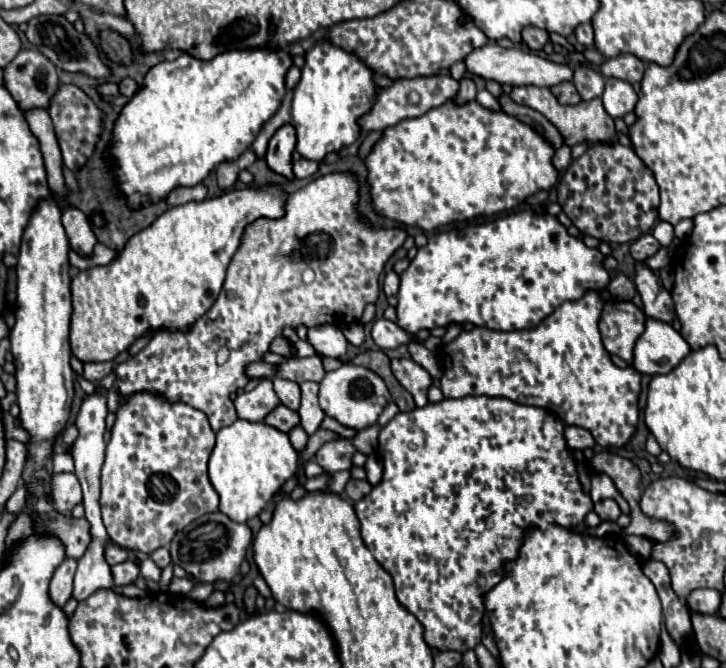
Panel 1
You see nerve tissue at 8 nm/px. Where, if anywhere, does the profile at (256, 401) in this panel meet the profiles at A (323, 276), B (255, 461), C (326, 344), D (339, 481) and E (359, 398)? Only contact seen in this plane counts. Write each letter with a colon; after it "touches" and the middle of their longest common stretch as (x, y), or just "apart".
A: touches (235, 409)
B: touches (249, 420)
C: apart
D: apart
E: apart

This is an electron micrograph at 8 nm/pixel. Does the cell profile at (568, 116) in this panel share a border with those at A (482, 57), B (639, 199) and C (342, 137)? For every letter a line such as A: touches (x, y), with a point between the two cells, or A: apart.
A: touches (532, 84)
B: touches (601, 142)
C: apart

